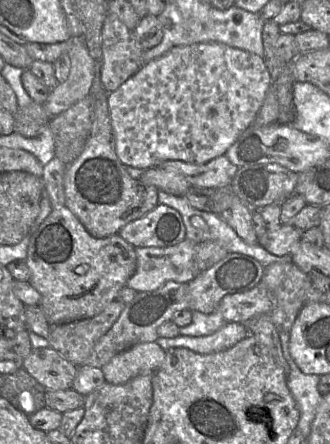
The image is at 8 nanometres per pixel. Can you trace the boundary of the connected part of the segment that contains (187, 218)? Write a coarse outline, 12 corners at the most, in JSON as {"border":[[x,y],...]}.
{"border":[[159,190],[159,204],[181,214],[186,239],[214,241],[228,253],[250,256],[265,268],[292,262],[244,242],[220,215]]}

